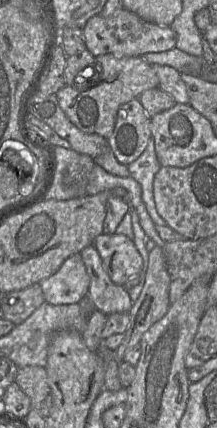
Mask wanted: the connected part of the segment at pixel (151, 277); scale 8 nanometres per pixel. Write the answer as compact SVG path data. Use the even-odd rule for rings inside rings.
M155 246L148 252L145 283L139 298L129 312L130 323L122 343L115 350L116 360L123 361L126 351L140 344L143 334L167 313L170 277L166 268L163 248Z

